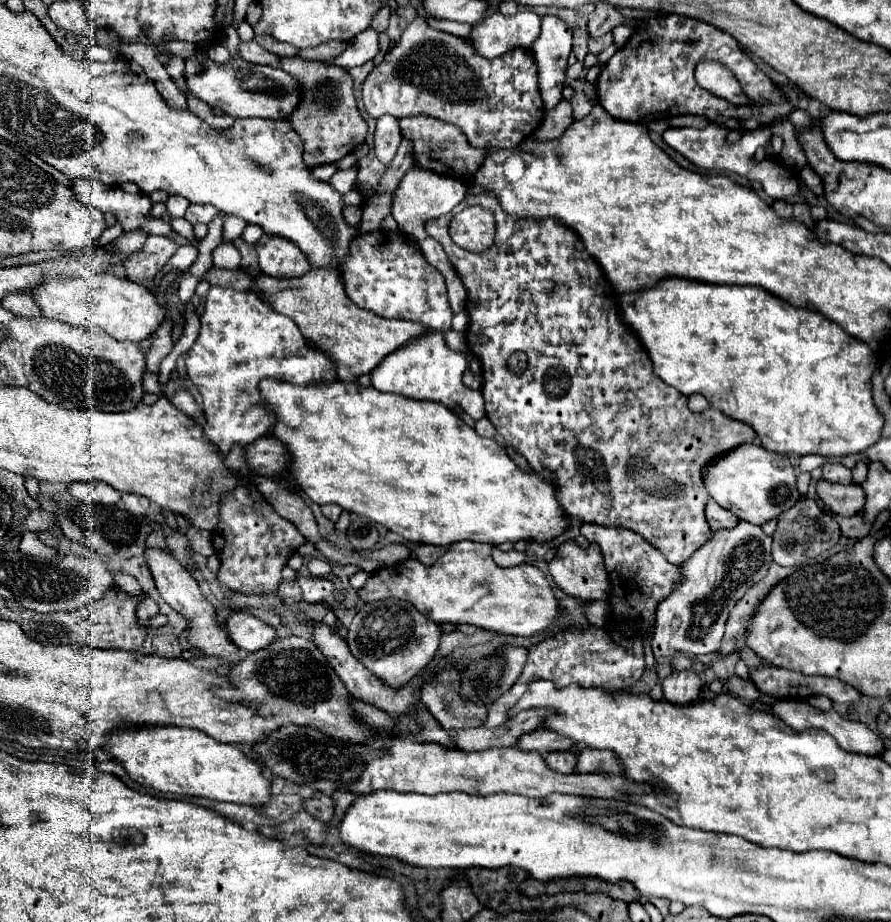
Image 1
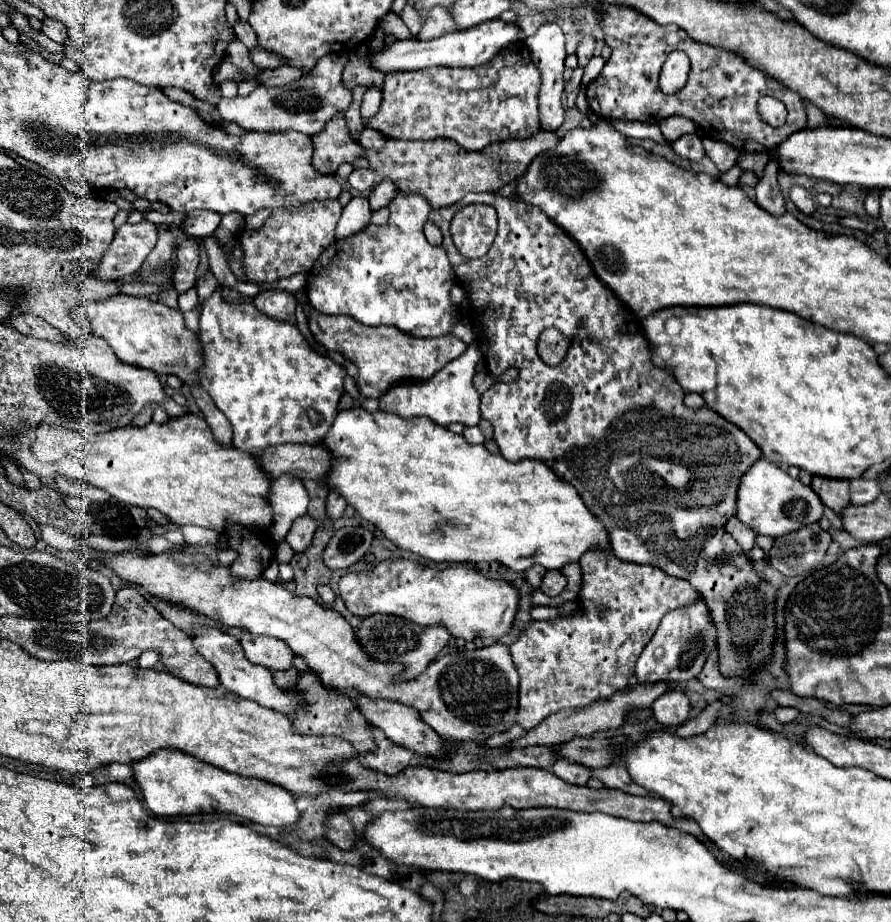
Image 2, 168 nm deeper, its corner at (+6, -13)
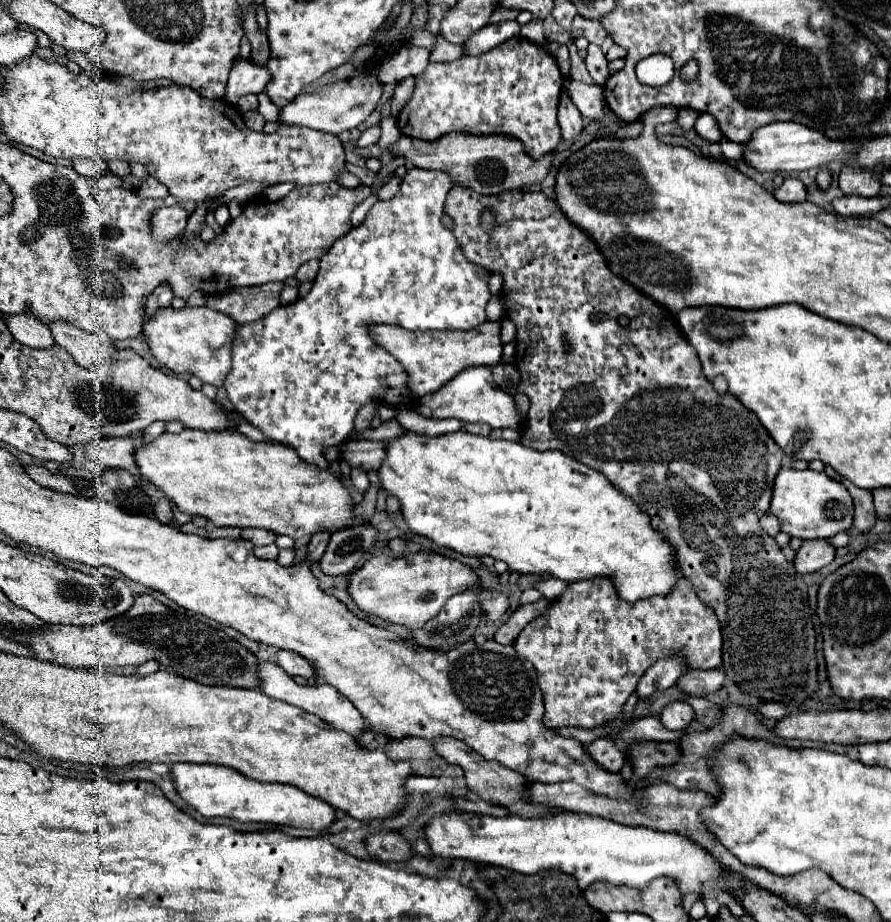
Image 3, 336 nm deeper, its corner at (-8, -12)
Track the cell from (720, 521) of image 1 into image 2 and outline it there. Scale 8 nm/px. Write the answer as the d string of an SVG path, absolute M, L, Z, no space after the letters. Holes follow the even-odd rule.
M730 518L730 520L724 524L724 530L728 530L728 534L732 534L732 538L742 546L744 552L750 552L750 550L752 550L756 534L754 534L752 530L748 530L742 522L738 522L736 518Z

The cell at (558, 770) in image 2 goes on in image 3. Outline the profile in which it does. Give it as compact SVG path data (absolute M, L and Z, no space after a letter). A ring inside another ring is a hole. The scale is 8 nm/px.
M602 737L596 739L592 745L588 745L588 753L592 755L592 759L596 763L600 763L604 769L608 771L620 771L624 767L624 763L628 761L628 753L622 751L614 741Z

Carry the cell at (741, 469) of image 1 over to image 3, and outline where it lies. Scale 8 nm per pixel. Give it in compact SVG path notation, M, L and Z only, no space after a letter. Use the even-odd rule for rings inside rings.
M782 467L774 483L770 513L780 519L782 531L788 533L790 537L828 539L852 527L854 503L848 489L840 481L830 479L824 471L812 471L812 469L798 471L792 467Z

